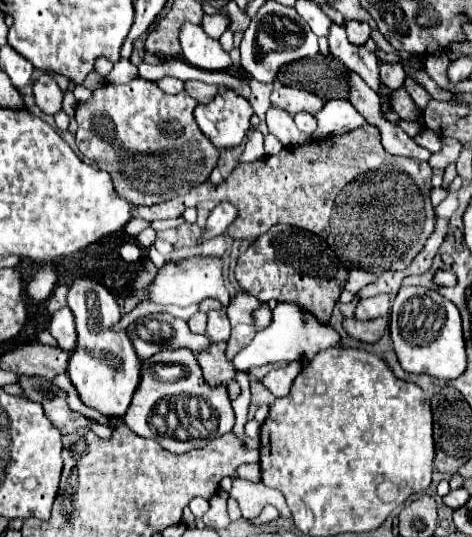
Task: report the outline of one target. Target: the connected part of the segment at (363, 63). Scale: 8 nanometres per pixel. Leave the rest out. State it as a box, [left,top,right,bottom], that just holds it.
[328,24,382,92]

